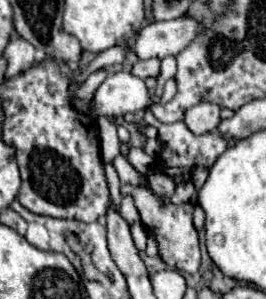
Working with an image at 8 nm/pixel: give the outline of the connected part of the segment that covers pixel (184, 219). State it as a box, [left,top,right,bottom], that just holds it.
[125,185,201,273]

